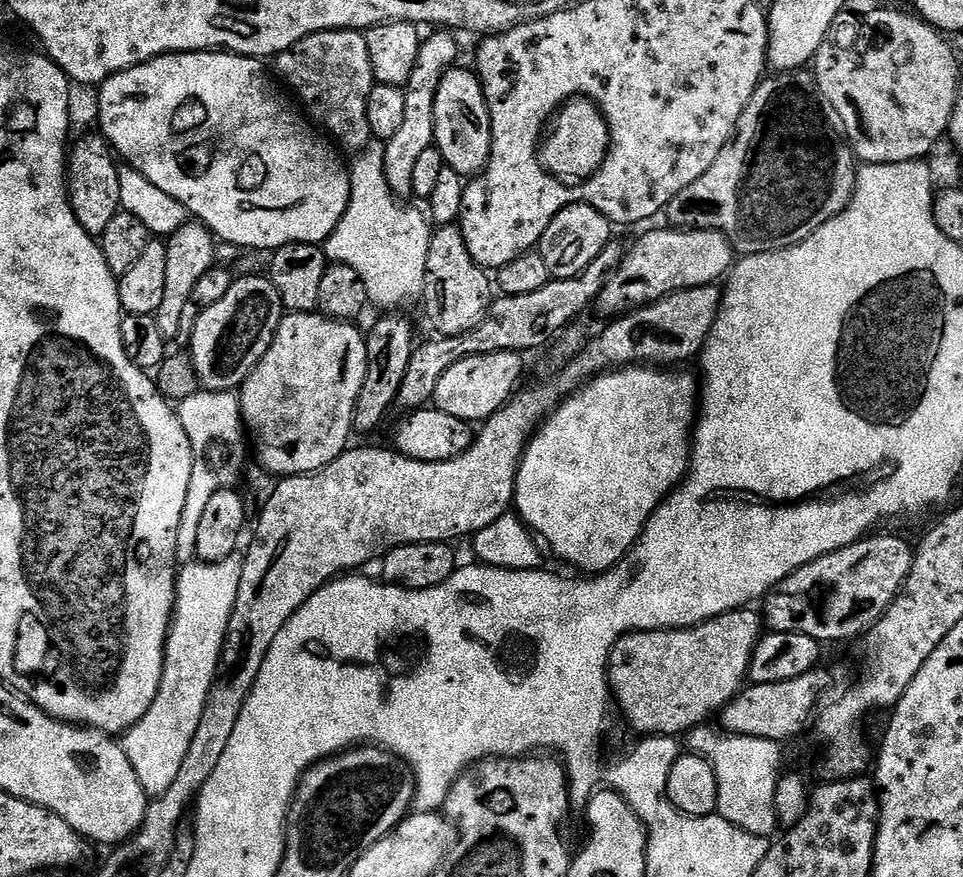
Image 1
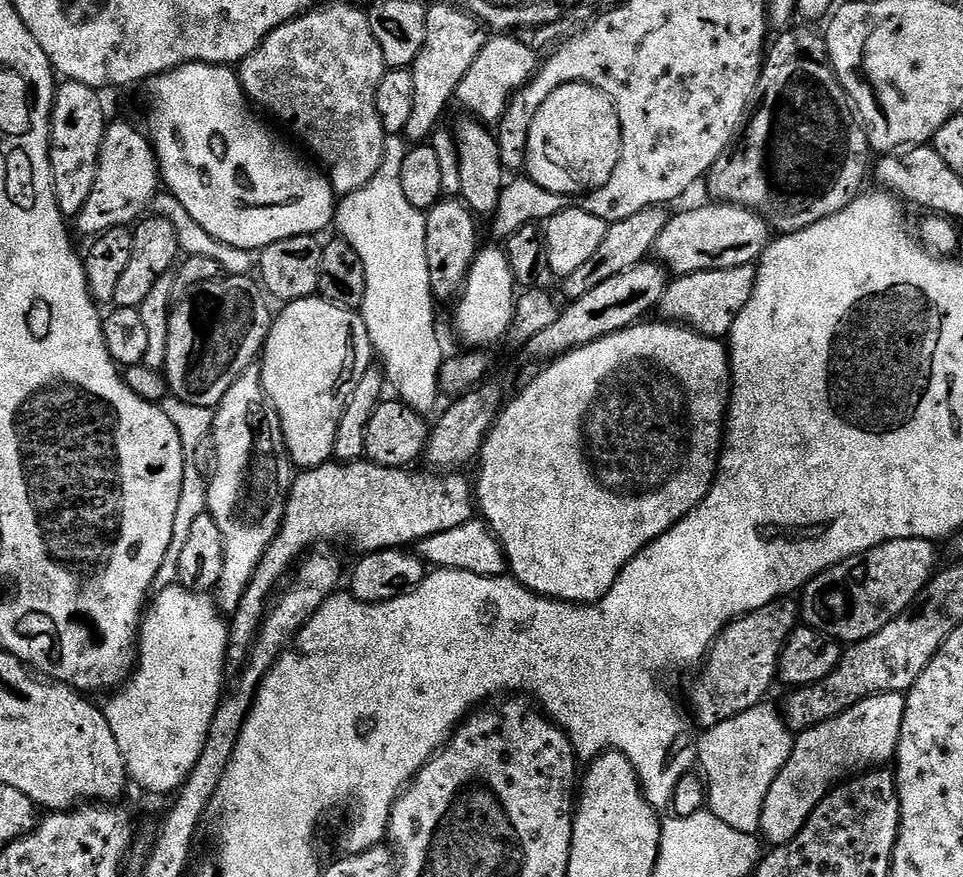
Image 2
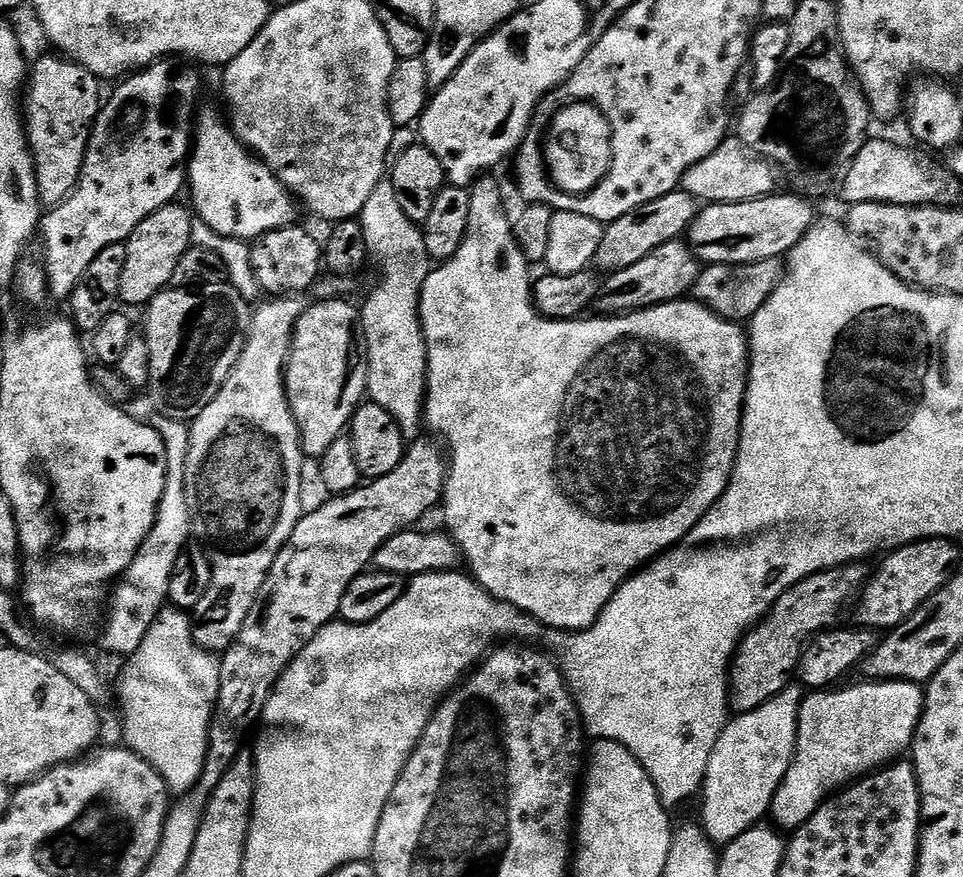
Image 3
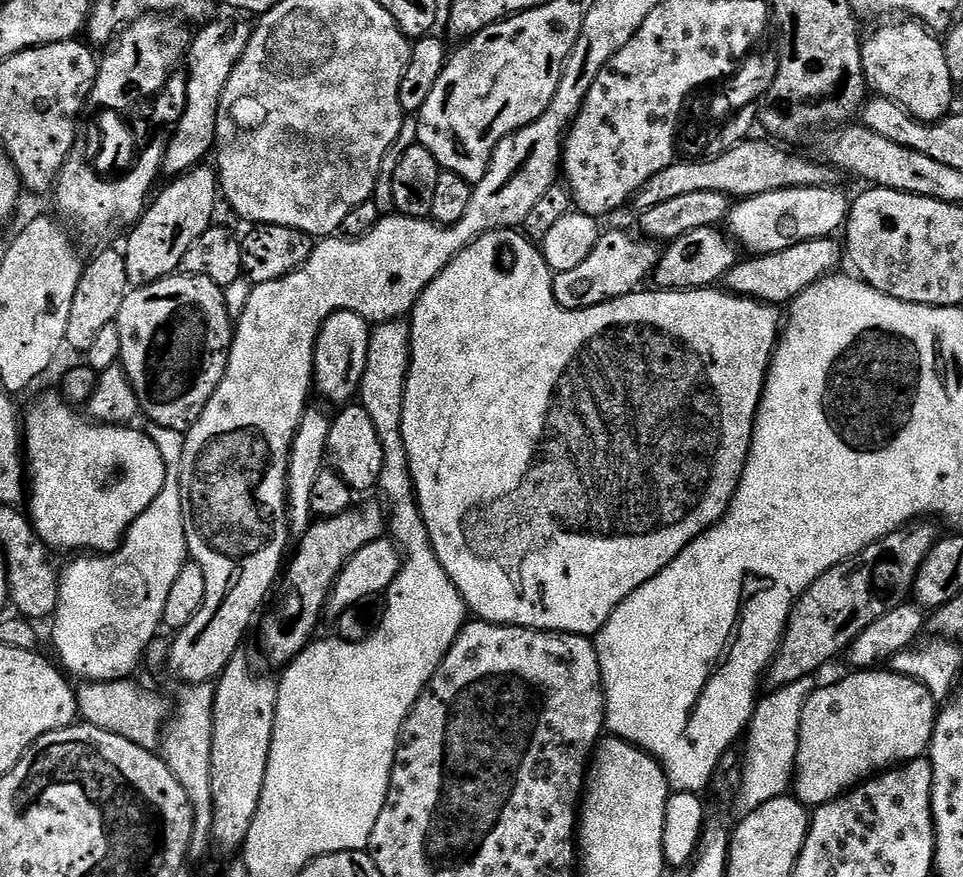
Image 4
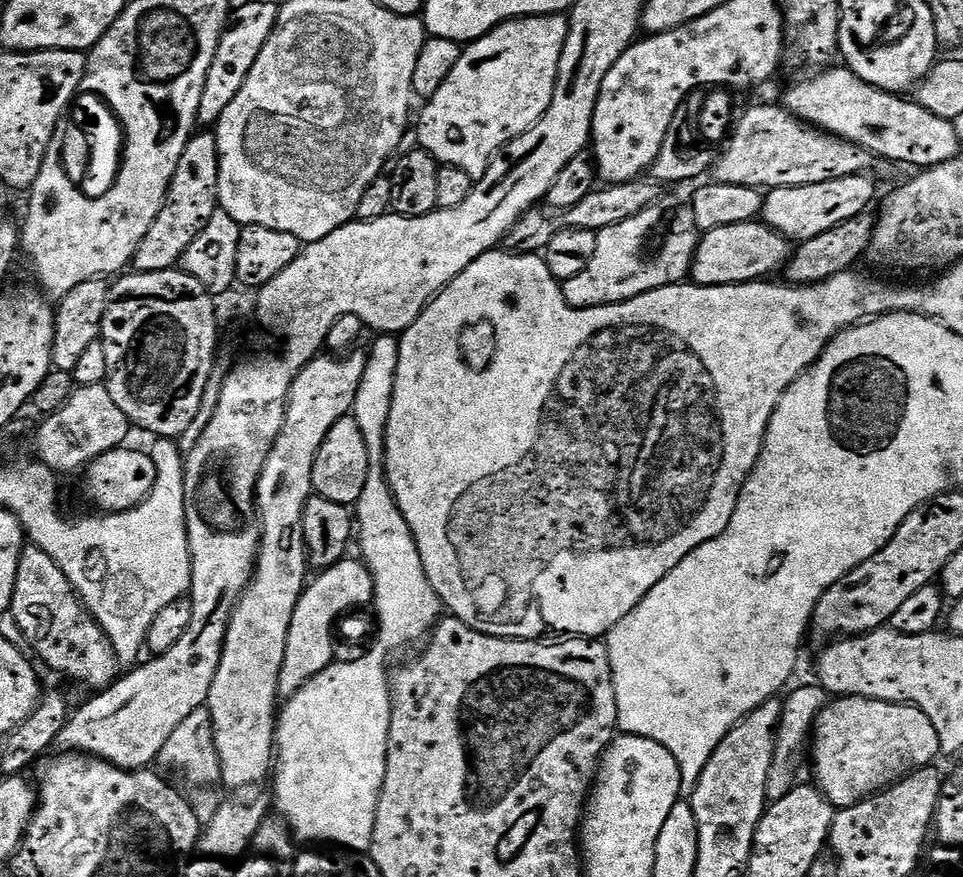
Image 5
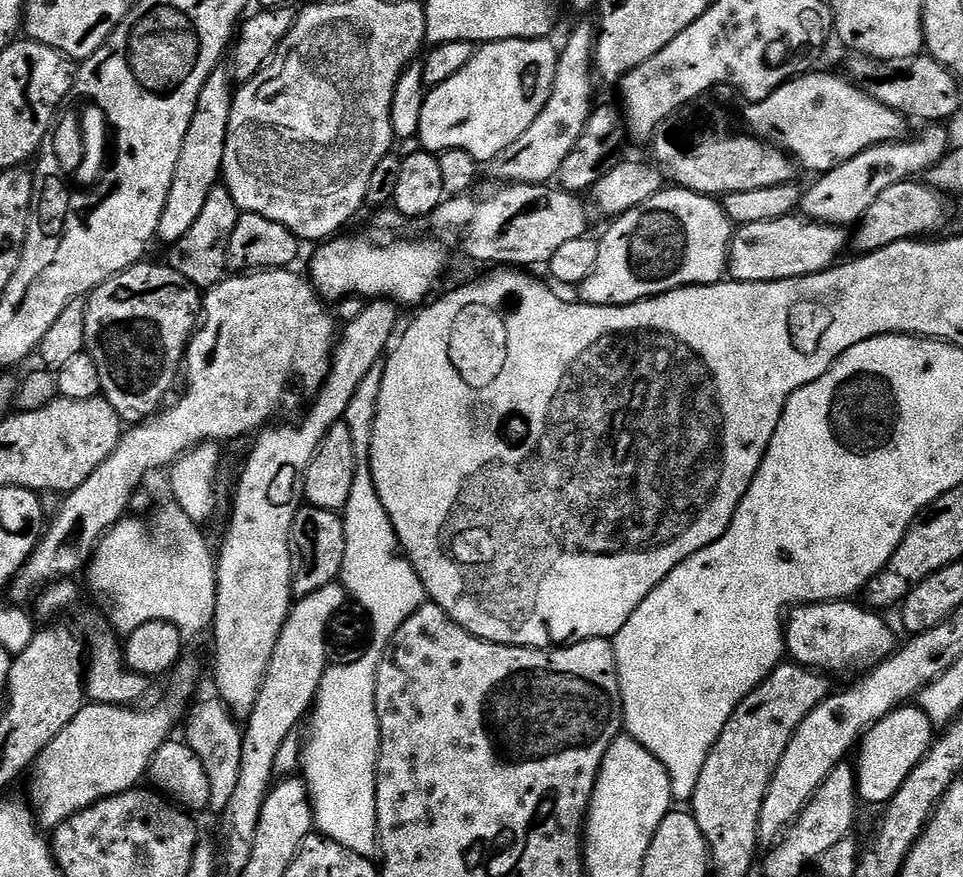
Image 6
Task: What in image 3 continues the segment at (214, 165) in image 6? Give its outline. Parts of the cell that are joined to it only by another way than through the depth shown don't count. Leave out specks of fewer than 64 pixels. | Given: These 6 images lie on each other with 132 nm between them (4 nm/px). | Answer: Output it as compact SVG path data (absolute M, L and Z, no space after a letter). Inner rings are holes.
M173 202L162 206L150 218L146 218L132 231L126 241L126 266L122 269L120 283L120 304L140 304L147 306L159 292L171 285L174 270L178 270L178 262L182 262L182 254L186 254L192 243L193 213Z

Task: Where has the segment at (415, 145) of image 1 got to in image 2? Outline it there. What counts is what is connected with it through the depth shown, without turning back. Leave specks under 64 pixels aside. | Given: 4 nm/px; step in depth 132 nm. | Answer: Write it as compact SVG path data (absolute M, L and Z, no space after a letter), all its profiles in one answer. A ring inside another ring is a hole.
M452 4L431 5L426 14L426 42L410 69L414 78L414 107L402 134L408 142L429 139L428 135L439 126L448 103L451 105L455 101L458 86L462 78L466 78L466 70L474 66L474 58L478 58L486 43L485 25L463 8Z

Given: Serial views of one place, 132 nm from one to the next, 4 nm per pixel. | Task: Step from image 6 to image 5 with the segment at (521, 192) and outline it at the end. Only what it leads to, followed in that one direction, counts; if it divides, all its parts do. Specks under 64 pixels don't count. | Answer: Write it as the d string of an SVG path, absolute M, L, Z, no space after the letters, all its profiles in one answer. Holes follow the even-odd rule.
M641 178L625 184L597 186L590 194L586 194L586 198L582 198L582 202L578 202L578 206L570 206L565 212L545 210L537 206L528 211L509 230L502 241L503 247L514 252L536 254L547 248L550 238L554 238L554 234L558 234L564 228L601 232L606 230L606 226L618 226L618 222L626 222L626 218L634 218L634 214L642 214L642 210L646 210L661 199L660 192L662 192L661 185L651 179Z

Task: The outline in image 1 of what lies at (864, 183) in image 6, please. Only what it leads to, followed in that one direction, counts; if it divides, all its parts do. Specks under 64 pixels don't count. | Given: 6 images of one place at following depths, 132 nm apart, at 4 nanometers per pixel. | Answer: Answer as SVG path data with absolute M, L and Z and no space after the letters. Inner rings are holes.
M663 227L637 238L636 245L625 251L624 261L601 290L598 307L608 318L639 308L641 304L652 304L672 292L723 281L732 271L734 253L730 242L720 232Z

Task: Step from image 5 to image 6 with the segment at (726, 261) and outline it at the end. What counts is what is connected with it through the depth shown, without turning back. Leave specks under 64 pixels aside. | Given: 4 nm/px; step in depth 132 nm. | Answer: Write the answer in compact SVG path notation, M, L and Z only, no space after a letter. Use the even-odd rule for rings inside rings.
M800 214L774 218L774 222L750 222L735 229L727 275L738 282L802 278L833 267L847 248L850 248L850 232L839 224L820 224Z

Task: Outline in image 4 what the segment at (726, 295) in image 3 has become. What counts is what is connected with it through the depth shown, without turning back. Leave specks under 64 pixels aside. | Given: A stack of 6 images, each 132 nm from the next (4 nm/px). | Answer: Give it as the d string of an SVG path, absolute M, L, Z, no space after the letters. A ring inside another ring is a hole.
M832 238L807 240L798 242L798 246L790 246L786 250L778 250L765 256L752 254L747 258L737 259L735 266L724 276L723 287L733 296L744 296L748 300L758 300L762 304L773 306L787 305L798 294L814 286L814 282L833 275L839 269L836 267L840 264L840 256L842 260L842 248L836 242Z

